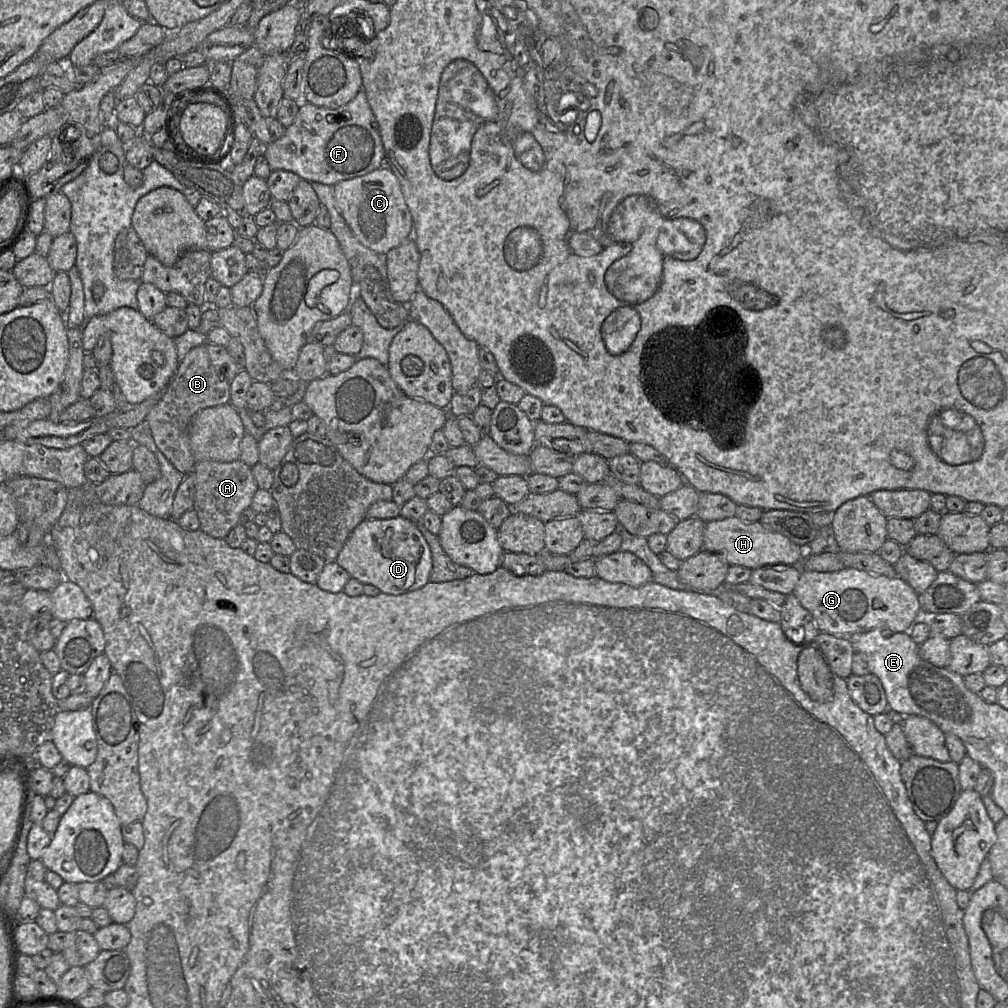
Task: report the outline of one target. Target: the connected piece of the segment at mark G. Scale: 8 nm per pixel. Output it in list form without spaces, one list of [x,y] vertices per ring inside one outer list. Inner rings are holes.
[[[844,568],[837,572],[802,571],[793,593],[814,617],[820,633],[849,637],[875,628],[909,632],[921,618],[918,594],[901,578]]]

